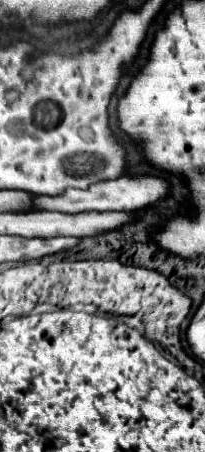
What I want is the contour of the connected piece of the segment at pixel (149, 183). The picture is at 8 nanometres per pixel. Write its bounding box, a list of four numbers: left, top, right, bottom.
[31,176,169,214]

